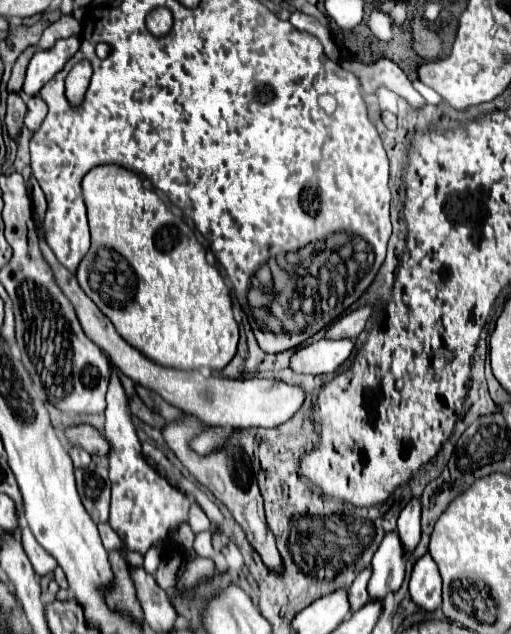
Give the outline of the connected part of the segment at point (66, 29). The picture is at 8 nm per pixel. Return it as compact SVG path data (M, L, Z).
M62 16L58 22L50 24L39 41L42 50L50 50L58 38L70 38L80 34L80 22L72 16Z

